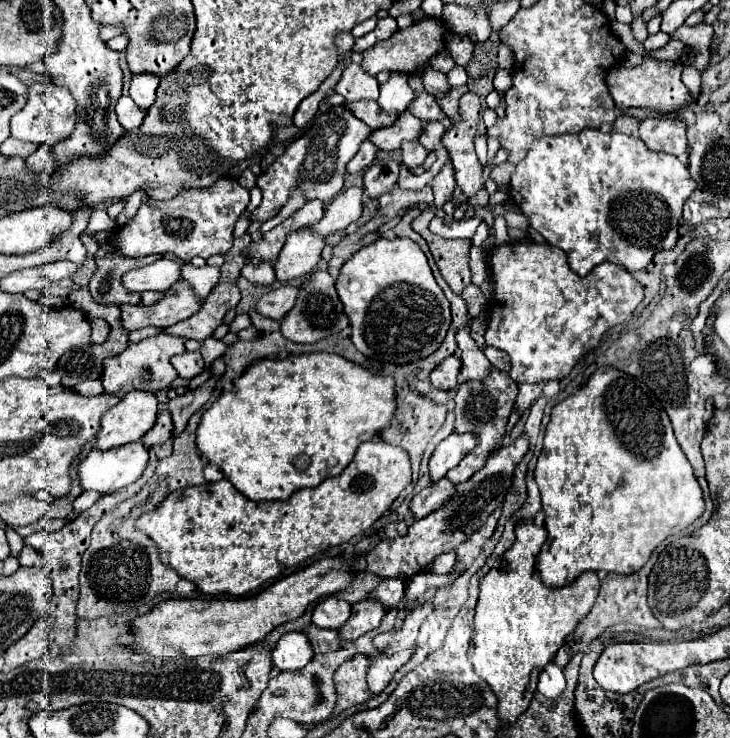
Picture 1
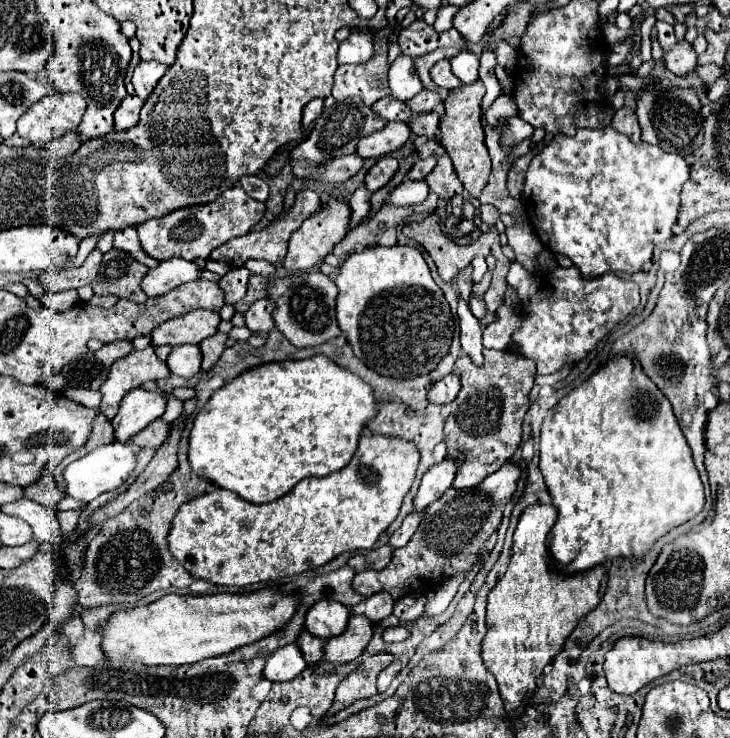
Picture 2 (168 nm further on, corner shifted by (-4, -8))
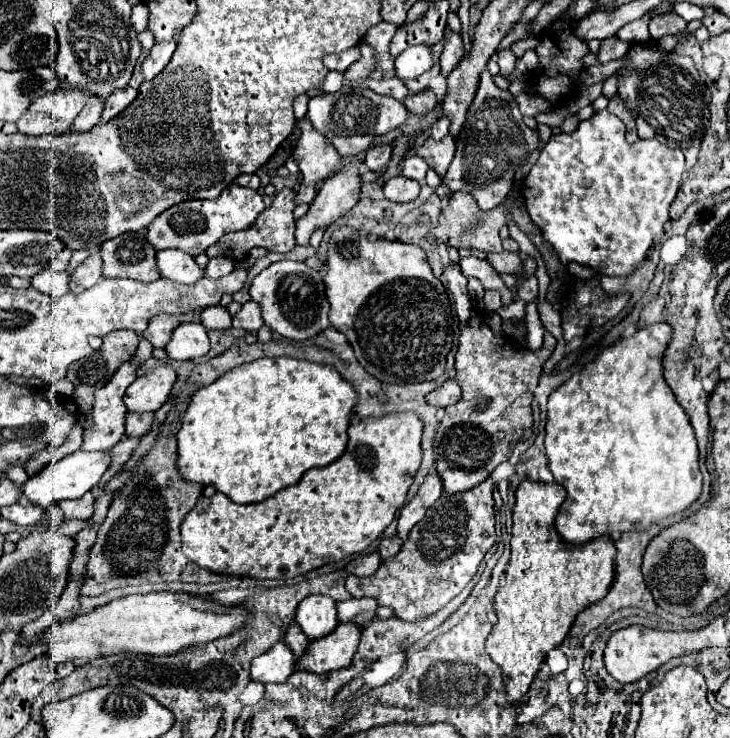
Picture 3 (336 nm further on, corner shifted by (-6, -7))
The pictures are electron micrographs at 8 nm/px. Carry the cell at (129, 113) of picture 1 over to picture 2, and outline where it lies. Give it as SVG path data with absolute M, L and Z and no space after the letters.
M125 96L125 100L119 104L115 112L115 130L123 132L133 128L139 120L141 108L143 108L143 102L137 96Z

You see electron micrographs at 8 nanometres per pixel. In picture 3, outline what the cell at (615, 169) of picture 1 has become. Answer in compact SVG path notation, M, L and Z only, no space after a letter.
M607 109L597 111L591 119L581 121L577 125L577 129L573 133L559 133L559 135L551 135L551 139L545 143L545 147L541 149L541 155L537 159L537 163L531 167L525 183L523 183L523 203L525 209L531 215L531 221L541 229L543 239L555 249L555 253L559 255L561 263L567 265L571 261L579 263L579 265L587 265L591 269L595 269L597 273L603 275L631 275L635 271L635 267L645 259L645 253L649 247L655 245L655 241L663 235L663 225L669 221L669 205L673 203L679 185L683 181L683 173L685 173L685 157L681 149L671 149L665 143L661 143L659 139L639 139L637 143L627 143L625 141L625 127L621 123L621 119L617 119L615 115L611 115Z

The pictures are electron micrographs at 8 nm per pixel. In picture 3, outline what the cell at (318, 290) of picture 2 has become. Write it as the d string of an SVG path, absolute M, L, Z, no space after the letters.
M277 261L265 267L251 283L249 295L261 307L261 315L265 325L269 325L275 333L287 339L311 339L331 327L327 313L329 303L325 297L325 285L319 271L307 267L301 261Z

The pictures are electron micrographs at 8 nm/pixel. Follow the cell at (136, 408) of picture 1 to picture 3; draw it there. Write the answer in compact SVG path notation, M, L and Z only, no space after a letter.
M159 365L153 371L145 373L143 377L137 377L125 393L125 405L129 411L143 413L143 411L157 411L171 395L173 383L177 375L173 367Z

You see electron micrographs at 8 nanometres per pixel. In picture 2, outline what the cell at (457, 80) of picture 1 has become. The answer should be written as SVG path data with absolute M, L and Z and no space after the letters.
M459 52L451 58L451 70L463 84L473 84L477 80L479 58L473 52Z

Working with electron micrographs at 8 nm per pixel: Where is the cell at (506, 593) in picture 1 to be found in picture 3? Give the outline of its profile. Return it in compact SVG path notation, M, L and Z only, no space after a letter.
M525 479L515 489L511 563L507 581L495 595L499 621L493 625L485 649L503 669L509 703L519 701L547 651L561 645L575 617L587 605L603 599L615 575L615 545L609 535L593 539L583 547L567 547L555 531L555 515L565 501L565 487L559 483L539 483Z

